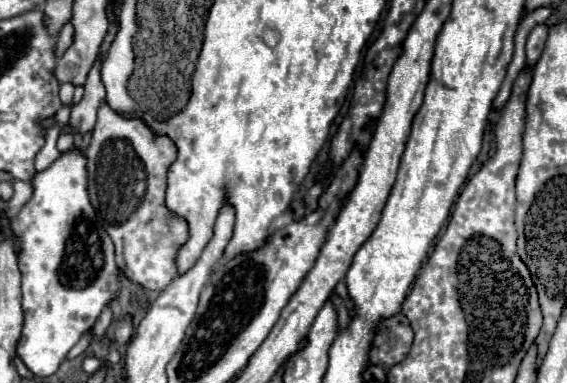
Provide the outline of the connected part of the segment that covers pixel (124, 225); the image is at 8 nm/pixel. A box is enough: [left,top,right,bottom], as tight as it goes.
[85,100,189,290]

